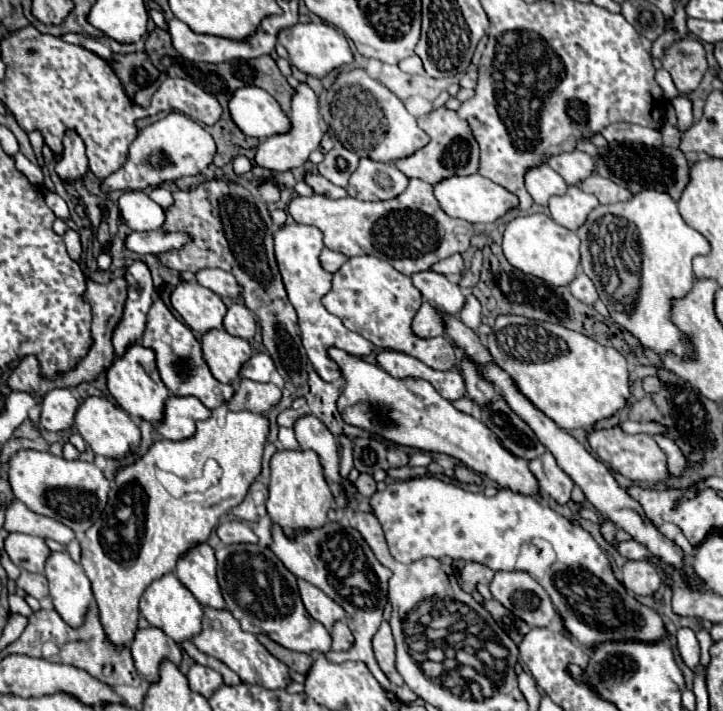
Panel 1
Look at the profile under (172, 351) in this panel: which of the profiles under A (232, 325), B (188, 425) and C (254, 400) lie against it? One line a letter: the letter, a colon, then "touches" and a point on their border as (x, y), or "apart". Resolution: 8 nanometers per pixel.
A: apart
B: touches (194, 397)
C: touches (231, 397)

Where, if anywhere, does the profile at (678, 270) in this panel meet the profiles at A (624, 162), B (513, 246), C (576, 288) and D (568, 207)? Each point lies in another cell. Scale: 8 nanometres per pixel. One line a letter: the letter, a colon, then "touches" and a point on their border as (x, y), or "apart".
A: touches (657, 189)
B: touches (579, 249)
C: touches (592, 282)
D: touches (586, 217)

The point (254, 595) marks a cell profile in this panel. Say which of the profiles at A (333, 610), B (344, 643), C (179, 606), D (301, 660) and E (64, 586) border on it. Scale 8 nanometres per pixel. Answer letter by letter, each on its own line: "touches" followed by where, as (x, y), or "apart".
A: touches (306, 608)
B: touches (330, 639)
C: apart
D: touches (283, 645)
E: apart

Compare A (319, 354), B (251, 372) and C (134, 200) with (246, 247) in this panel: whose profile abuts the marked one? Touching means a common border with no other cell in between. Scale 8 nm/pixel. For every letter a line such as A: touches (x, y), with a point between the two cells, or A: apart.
A: touches (288, 296)
B: touches (271, 358)
C: touches (164, 218)

